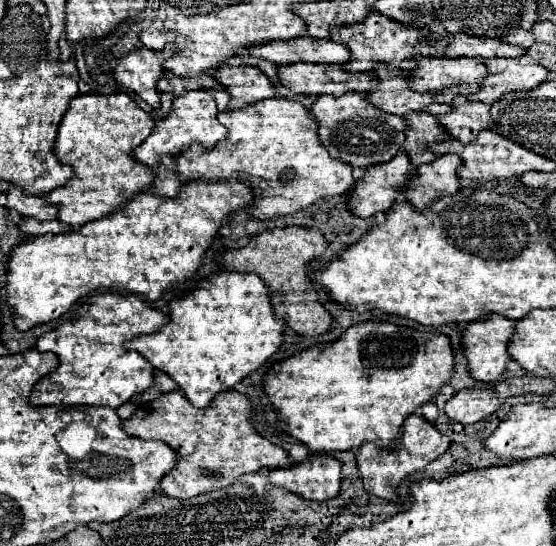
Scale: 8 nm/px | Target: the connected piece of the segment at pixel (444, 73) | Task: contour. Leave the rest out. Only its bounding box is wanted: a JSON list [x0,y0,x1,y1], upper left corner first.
[412,57,488,93]

